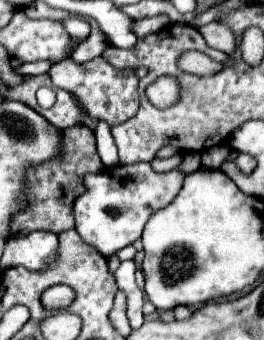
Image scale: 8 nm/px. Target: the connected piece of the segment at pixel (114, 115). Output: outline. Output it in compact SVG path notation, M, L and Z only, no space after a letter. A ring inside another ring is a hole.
M97 56L85 64L77 64L71 58L61 60L61 62L53 64L53 68L49 70L49 76L57 88L73 92L73 96L79 100L81 108L85 110L85 114L89 118L103 120L109 126L117 126L117 124L129 120L131 116L135 116L135 112L139 108L139 102L137 102L139 78L133 74L131 68L117 70L109 62L105 62L101 56Z

